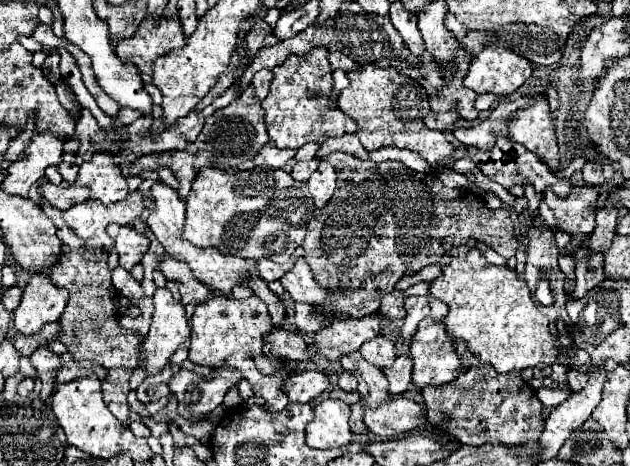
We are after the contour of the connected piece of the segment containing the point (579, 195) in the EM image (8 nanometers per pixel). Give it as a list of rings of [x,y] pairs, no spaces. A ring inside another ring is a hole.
[[[572,186],[572,190],[566,199],[558,197],[549,187],[544,191],[544,201],[548,207],[556,215],[556,223],[560,231],[572,233],[572,235],[588,235],[594,229],[594,215],[596,215],[596,207],[592,207],[592,203],[596,201],[596,193],[592,187]]]

